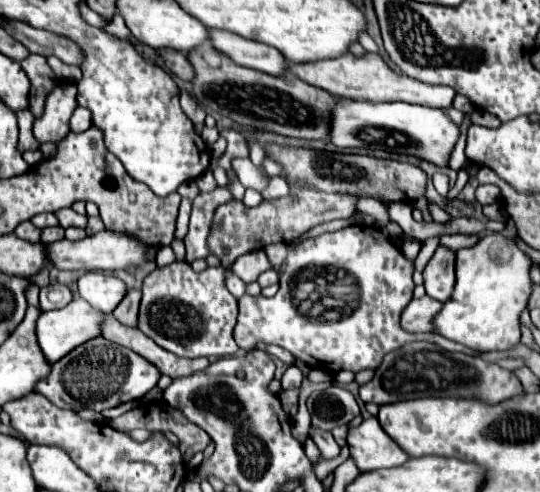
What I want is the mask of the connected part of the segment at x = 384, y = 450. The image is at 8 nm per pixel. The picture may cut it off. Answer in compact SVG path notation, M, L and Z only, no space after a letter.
M376 417L364 419L360 425L350 427L346 443L358 471L398 467L408 461L408 455L384 433Z

